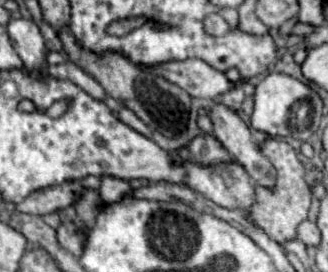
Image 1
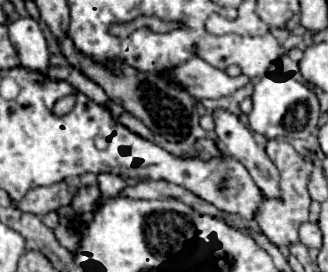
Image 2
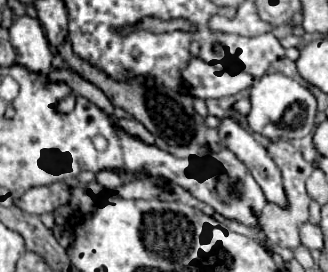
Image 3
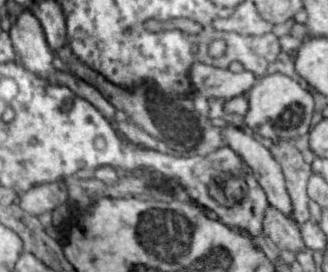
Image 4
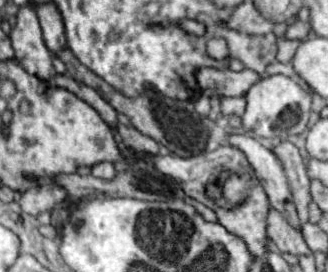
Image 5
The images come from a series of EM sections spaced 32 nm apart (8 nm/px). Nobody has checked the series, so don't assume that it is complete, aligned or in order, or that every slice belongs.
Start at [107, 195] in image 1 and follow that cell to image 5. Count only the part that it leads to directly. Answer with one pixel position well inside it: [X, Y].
[104, 171]

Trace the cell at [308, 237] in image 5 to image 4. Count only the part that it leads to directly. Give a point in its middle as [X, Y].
[315, 239]

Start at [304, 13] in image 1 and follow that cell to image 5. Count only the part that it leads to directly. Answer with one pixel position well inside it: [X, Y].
[326, 21]

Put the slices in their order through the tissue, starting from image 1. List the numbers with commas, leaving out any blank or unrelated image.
1, 2, 3, 4, 5

